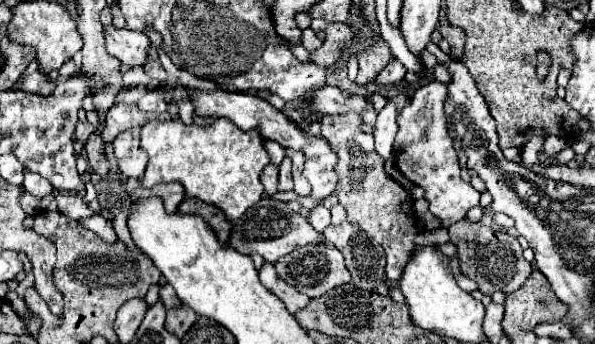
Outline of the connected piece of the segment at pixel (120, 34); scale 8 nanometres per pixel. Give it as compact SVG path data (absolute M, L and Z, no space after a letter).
M106 27L104 29L106 37L106 49L110 55L120 59L128 67L144 65L148 59L148 49L150 49L150 39L142 31L130 31L130 29L116 29L116 27Z

